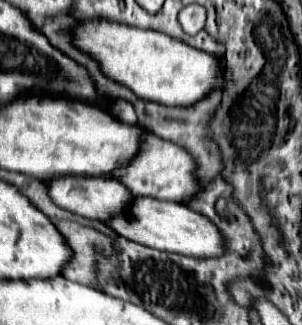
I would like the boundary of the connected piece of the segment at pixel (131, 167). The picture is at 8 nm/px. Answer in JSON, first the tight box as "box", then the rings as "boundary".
{"box":[113,133,199,203],"boundary":[[[143,133],[141,135],[141,147],[137,155],[117,171],[113,171],[113,179],[123,183],[129,193],[135,197],[155,197],[163,201],[175,201],[175,203],[185,203],[189,195],[195,195],[199,191],[197,177],[193,177],[195,163],[193,157],[183,151],[183,147],[175,147],[175,143],[163,141],[153,133]]]}

